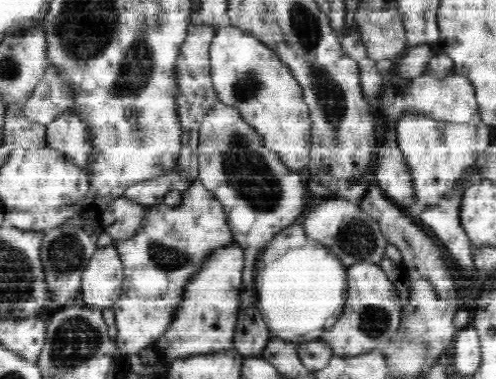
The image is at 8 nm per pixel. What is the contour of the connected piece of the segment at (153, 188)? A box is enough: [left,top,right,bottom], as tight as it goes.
[123,169,192,207]

